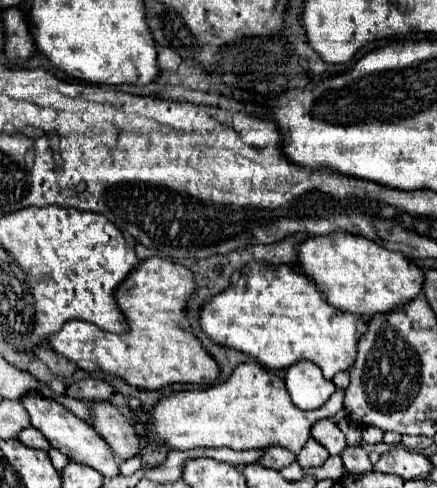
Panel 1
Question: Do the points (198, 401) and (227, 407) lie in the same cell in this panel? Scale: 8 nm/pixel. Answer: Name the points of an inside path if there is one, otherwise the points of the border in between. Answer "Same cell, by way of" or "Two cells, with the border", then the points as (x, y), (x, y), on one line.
Same cell, by way of (212, 404)

